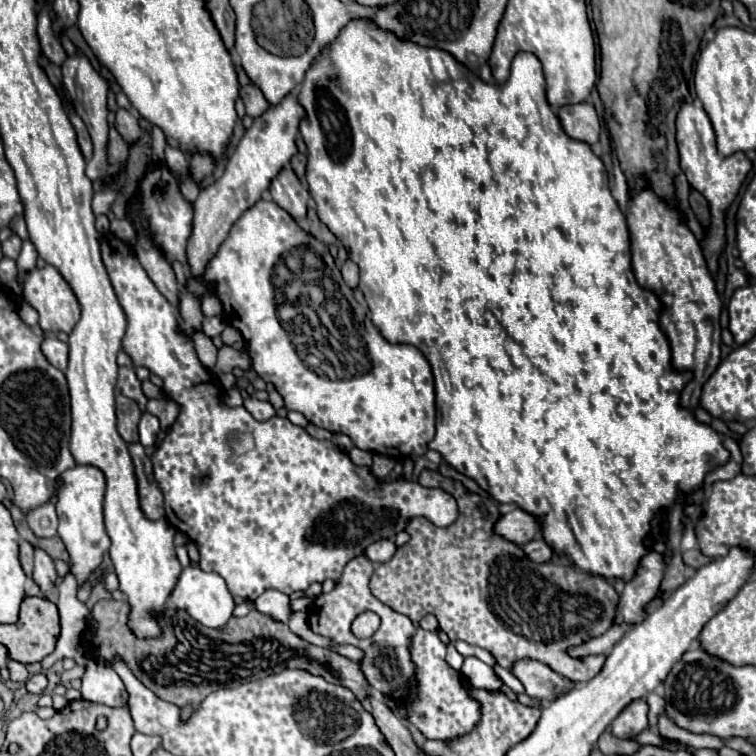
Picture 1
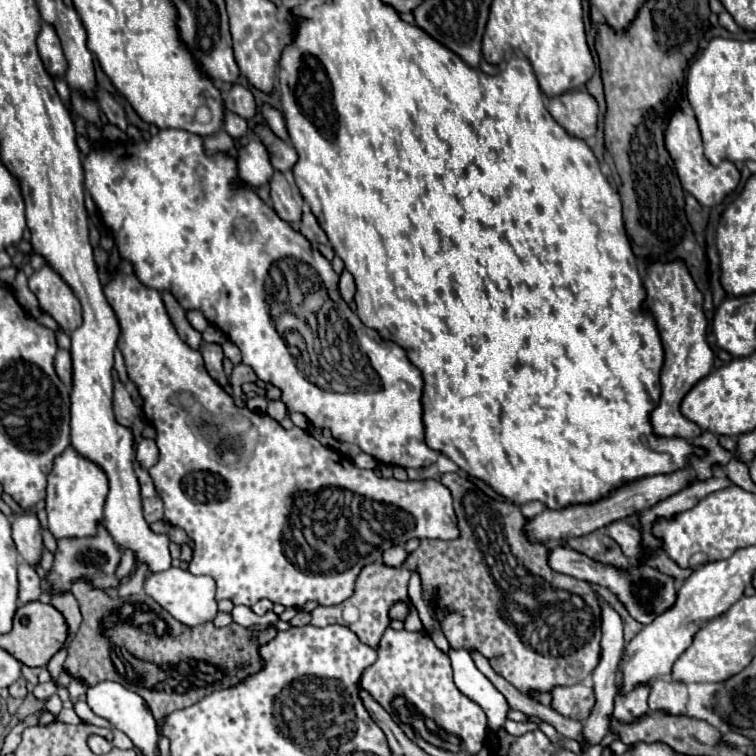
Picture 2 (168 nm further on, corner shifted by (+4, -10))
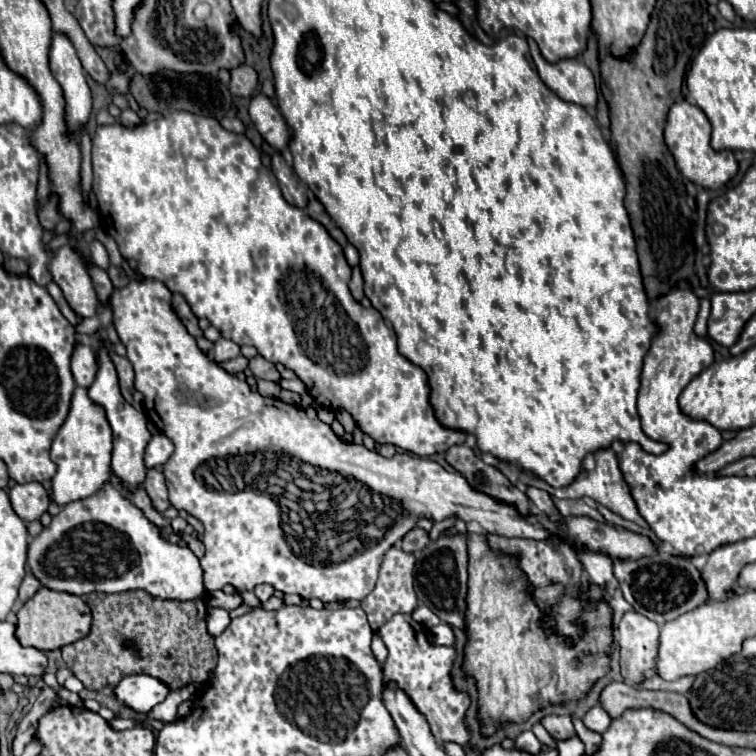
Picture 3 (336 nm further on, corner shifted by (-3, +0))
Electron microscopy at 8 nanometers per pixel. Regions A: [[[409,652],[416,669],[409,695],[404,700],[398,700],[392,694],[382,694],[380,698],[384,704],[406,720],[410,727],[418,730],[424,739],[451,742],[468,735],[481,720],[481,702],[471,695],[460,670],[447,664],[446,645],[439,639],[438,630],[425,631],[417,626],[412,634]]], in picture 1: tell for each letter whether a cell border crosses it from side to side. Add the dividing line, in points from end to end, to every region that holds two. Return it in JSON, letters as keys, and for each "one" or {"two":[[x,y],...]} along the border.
{"A":"one"}

